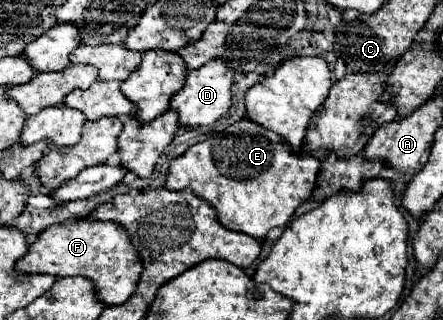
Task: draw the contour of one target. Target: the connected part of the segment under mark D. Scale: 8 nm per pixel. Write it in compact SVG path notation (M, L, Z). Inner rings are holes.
M211 59L203 67L189 71L183 89L171 99L171 107L179 111L179 123L187 127L197 127L213 125L217 119L221 119L231 107L231 85L235 75L237 71L229 67L225 59Z

